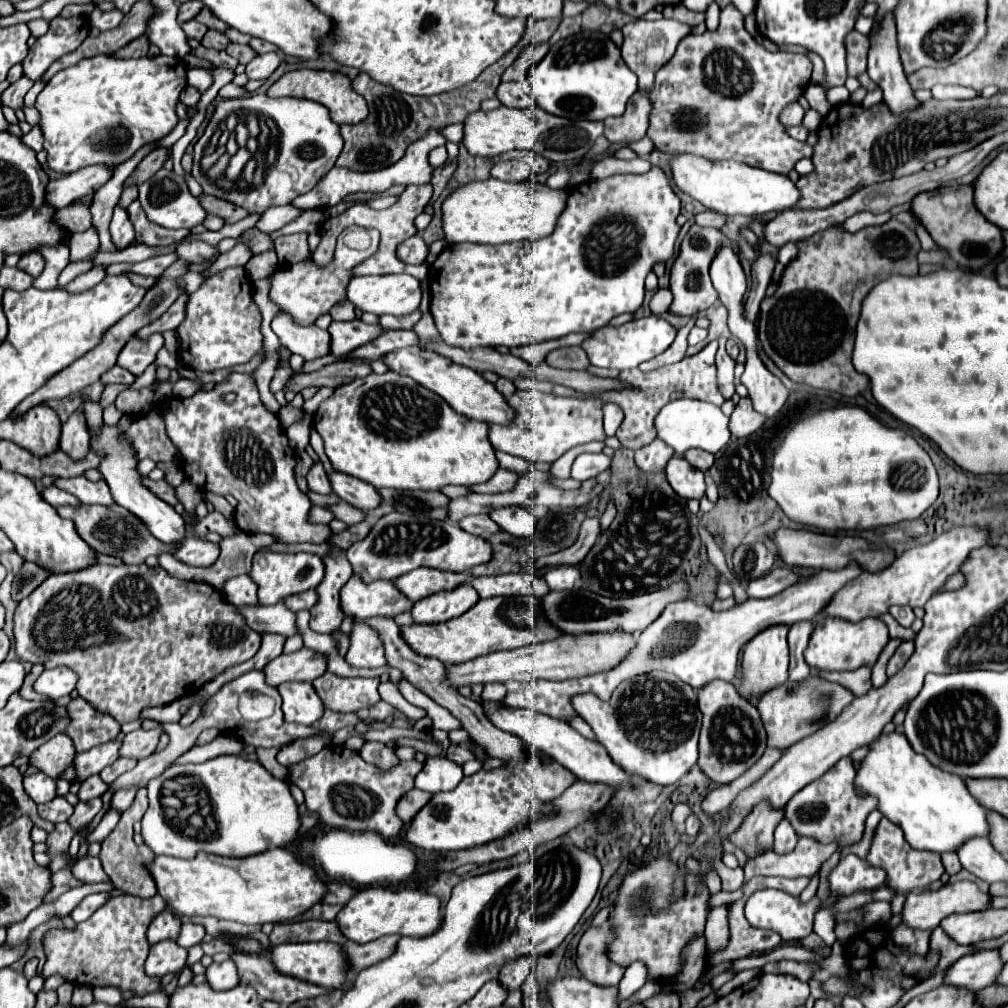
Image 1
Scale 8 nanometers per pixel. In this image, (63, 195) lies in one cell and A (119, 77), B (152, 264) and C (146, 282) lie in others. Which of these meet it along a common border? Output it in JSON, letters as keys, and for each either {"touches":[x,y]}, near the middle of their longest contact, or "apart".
{"A":{"touches":[87,166]},"B":"apart","C":"apart"}

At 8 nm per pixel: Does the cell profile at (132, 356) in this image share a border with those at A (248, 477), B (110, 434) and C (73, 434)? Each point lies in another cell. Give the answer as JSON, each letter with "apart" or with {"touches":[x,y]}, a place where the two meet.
{"A":"apart","B":"apart","C":"apart"}

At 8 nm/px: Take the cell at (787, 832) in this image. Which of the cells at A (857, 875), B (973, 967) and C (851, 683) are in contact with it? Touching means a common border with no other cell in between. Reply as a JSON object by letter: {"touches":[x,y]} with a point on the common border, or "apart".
{"A":"apart","B":"apart","C":"apart"}

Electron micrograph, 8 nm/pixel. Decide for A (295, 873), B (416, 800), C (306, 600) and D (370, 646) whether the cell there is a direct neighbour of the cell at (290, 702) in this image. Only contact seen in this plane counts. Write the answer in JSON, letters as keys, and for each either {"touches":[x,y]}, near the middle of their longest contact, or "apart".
{"A":"apart","B":"apart","C":"apart","D":"apart"}

